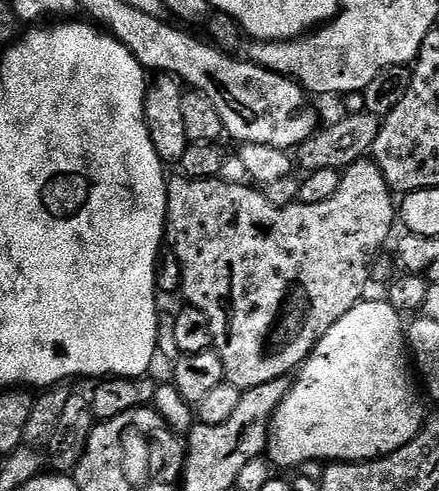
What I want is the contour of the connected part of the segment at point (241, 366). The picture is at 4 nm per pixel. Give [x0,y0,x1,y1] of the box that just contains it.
[164,159,396,391]

